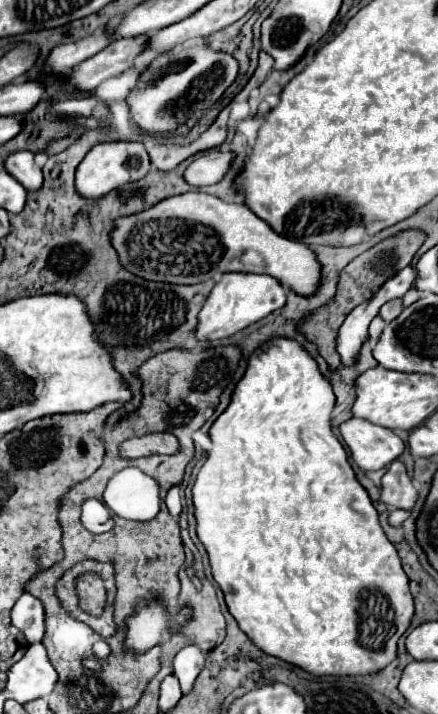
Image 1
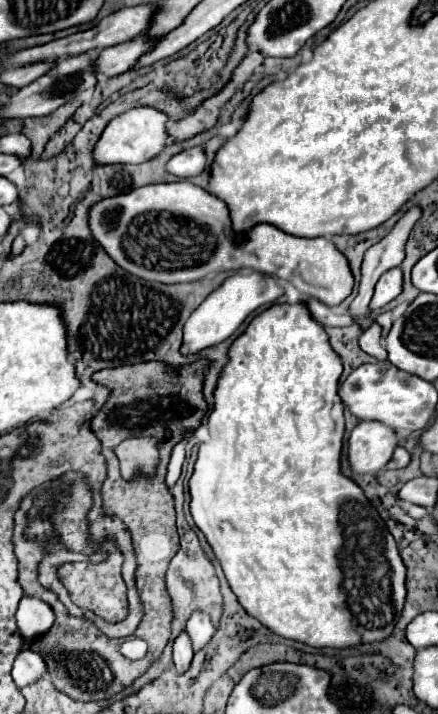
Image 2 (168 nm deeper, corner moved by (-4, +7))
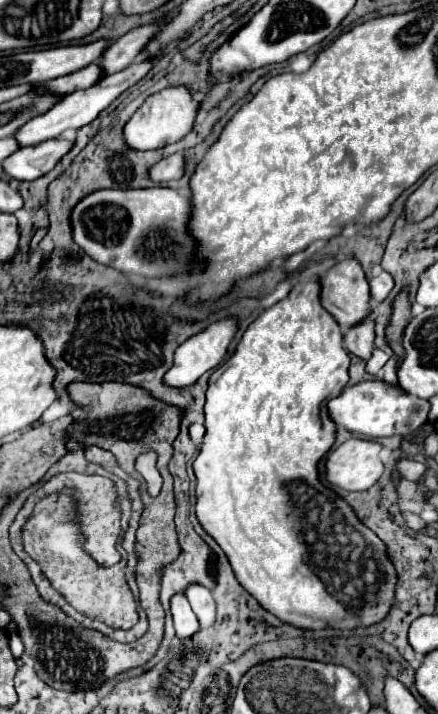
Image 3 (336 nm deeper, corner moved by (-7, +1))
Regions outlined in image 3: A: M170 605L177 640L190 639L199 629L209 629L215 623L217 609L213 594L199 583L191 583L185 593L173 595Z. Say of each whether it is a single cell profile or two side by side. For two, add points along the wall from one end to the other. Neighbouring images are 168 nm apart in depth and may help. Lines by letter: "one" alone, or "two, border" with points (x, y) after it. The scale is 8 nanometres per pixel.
A: two, border (185, 593), (185, 598), (195, 614), (200, 628)

